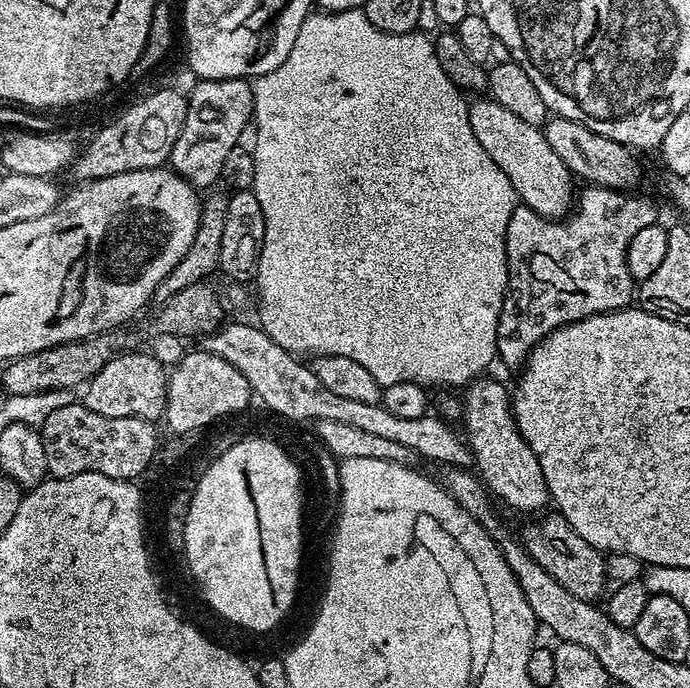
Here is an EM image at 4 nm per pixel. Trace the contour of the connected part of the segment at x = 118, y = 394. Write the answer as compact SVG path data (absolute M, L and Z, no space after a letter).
M125 350L117 354L87 381L82 403L98 414L106 414L106 418L137 416L143 420L159 421L168 401L169 373L147 351L132 351Z

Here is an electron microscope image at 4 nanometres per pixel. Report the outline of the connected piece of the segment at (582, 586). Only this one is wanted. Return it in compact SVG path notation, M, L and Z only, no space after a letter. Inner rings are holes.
M559 514L552 516L541 515L540 524L532 524L522 535L522 543L525 551L532 556L546 574L550 574L564 587L574 594L574 598L595 601L600 591L606 588L606 556L599 548L590 546L570 522ZM604 588L604 589L603 589Z

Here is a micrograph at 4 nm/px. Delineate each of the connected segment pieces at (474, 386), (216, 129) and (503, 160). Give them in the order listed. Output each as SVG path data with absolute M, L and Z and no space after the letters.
M476 378L463 389L462 421L468 431L466 443L472 452L475 471L484 481L489 493L520 512L536 512L549 507L550 497L542 466L516 428L512 415L512 396L496 380Z
M247 79L242 80L200 80L192 88L192 93L187 93L188 113L186 122L178 134L172 147L170 167L182 179L188 181L197 190L208 190L212 183L219 181L222 176L222 166L226 154L244 139L244 131L249 131L253 123L252 114L252 84Z
M484 98L473 99L468 105L474 138L478 138L478 142L482 142L482 150L486 150L486 154L490 154L490 158L498 162L498 170L502 170L502 174L510 178L510 186L514 186L519 203L548 220L567 217L574 208L574 177L561 158L558 158L558 154L550 148L543 131L510 114L510 110L506 110L506 106L502 106L497 100L480 99Z

